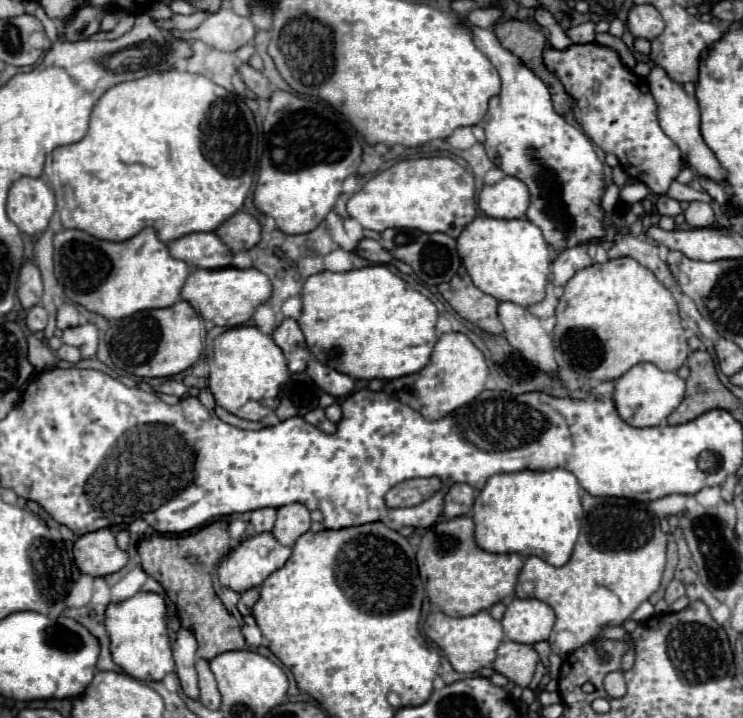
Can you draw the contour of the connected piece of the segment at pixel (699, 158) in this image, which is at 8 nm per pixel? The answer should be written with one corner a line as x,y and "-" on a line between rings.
654,66
648,74
648,86
650,92
658,104
658,122
660,128
666,132
668,138
672,138
676,142
676,146
682,150
684,158
688,160
688,164
692,166
692,170
696,170
702,176
708,176
716,182
722,182
726,178
724,168
720,166
720,162
716,160
714,152
706,146
702,134
700,134
700,110
698,110
698,102
694,96
688,96
686,90
682,88
682,84
674,82
666,70
662,66

